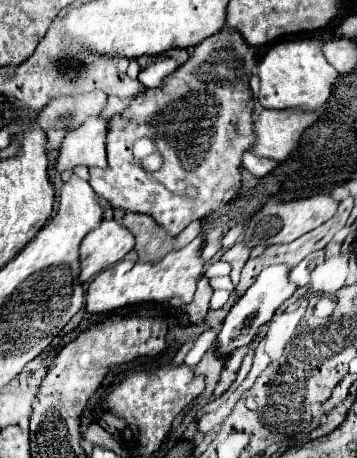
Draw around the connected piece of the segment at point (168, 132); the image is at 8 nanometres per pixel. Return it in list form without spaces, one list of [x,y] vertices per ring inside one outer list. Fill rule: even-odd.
[[[221,29],[217,35],[201,41],[193,55],[177,67],[169,77],[163,79],[159,87],[143,89],[127,105],[127,109],[109,119],[107,131],[107,168],[89,169],[89,185],[97,195],[107,199],[115,209],[137,211],[151,215],[157,225],[161,225],[169,237],[179,235],[191,221],[201,221],[209,213],[223,205],[229,205],[241,189],[241,157],[249,147],[255,145],[253,131],[253,93],[249,87],[249,77],[257,65],[255,49],[249,47],[241,33],[233,29]],[[141,137],[153,141],[155,149],[163,157],[163,167],[159,171],[145,171],[133,157],[133,143]],[[195,187],[197,197],[187,197],[185,189]]]

